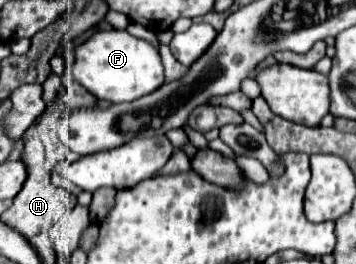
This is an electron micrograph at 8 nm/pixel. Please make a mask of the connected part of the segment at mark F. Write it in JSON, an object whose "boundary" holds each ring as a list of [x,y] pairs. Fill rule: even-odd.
{"boundary":[[[127,30],[95,32],[77,46],[73,41],[68,41],[63,57],[67,51],[75,56],[75,62],[67,74],[97,100],[107,100],[111,104],[133,102],[145,94],[151,94],[163,84],[163,64],[159,52],[149,42],[131,36]]]}

